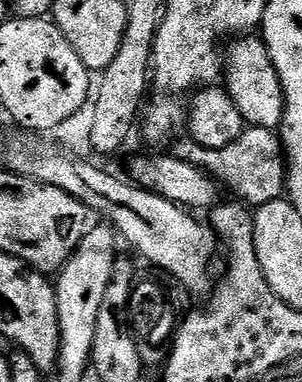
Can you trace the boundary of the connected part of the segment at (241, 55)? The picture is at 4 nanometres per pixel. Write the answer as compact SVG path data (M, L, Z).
M245 35L234 40L229 50L223 53L223 88L243 115L246 126L276 130L285 113L285 97L281 91L281 80L269 58L264 40Z

